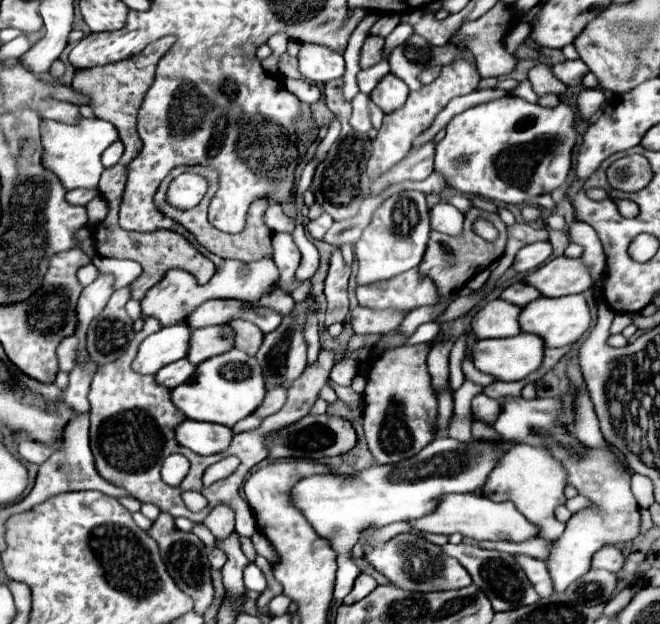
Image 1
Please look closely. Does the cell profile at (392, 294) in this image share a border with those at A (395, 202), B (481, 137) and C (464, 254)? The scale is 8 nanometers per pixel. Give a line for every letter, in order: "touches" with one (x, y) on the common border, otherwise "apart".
A: touches (387, 279)
B: apart
C: touches (433, 282)

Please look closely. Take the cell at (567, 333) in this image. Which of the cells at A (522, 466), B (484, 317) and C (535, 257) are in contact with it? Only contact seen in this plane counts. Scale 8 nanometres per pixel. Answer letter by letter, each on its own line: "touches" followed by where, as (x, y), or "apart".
A: apart
B: touches (519, 321)
C: apart

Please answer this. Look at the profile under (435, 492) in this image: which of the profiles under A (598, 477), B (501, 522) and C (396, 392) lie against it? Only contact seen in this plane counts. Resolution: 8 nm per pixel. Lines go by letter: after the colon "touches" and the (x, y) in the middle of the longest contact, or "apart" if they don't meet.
A: touches (506, 440)
B: touches (440, 501)
C: touches (410, 456)

